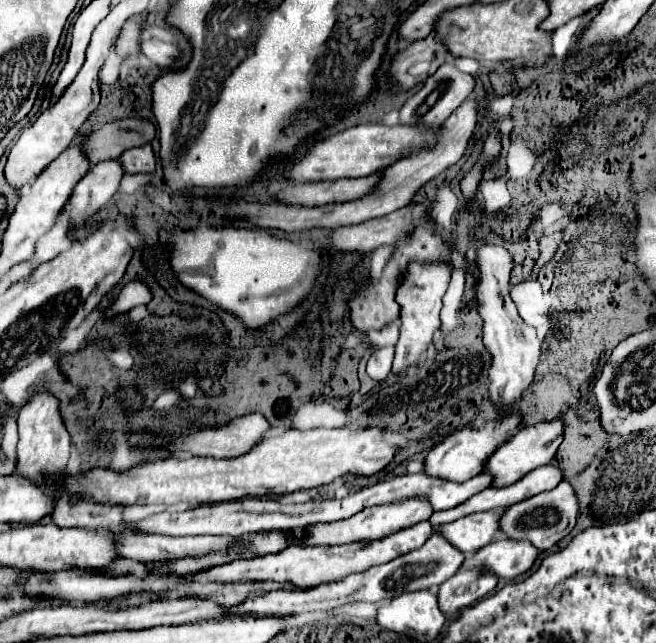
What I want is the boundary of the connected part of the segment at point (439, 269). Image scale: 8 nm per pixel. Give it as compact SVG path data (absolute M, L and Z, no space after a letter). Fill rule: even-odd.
M411 263L407 269L407 275L397 289L397 303L401 305L401 335L395 347L395 361L393 361L393 373L401 375L405 367L419 365L427 347L433 343L435 331L441 327L439 311L443 307L443 295L447 291L451 279L451 265L449 263L433 263L433 265L421 265Z

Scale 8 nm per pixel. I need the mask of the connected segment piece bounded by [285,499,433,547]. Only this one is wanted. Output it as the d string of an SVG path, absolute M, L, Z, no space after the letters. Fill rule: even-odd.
M407 499L401 503L393 505L379 505L379 507L369 507L365 511L359 511L359 515L353 515L351 519L341 519L335 523L315 523L305 527L305 533L301 537L295 537L291 531L285 531L287 539L291 539L291 545L299 547L315 547L315 545L347 545L347 543L357 543L357 541L375 541L383 539L385 535L391 535L395 531L413 527L421 521L427 521L431 517L433 509L425 499Z

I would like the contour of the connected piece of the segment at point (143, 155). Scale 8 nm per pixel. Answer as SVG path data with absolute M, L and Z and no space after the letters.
M141 145L123 151L119 163L125 173L153 173L155 171L155 155L151 145Z

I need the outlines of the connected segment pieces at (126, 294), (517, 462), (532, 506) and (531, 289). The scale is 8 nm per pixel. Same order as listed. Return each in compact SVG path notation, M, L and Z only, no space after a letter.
M131 281L121 289L119 299L109 307L109 311L105 315L113 317L113 315L129 311L137 305L147 305L149 301L151 301L151 291L147 289L147 285L143 285L141 281Z
M555 419L555 421L547 421L547 423L537 423L533 427L523 427L519 429L517 435L513 435L509 441L505 441L485 463L483 473L491 475L491 487L505 487L505 485L513 485L515 481L519 481L523 475L527 475L529 471L547 465L557 447L563 441L563 421Z
M561 481L555 489L551 491L545 491L545 493L539 493L539 495L533 495L521 503L515 503L511 505L509 509L503 511L501 519L499 519L499 527L501 527L501 533L509 539L527 539L533 543L533 547L545 551L545 549L551 549L557 541L561 541L565 535L567 535L567 529L569 529L569 523L571 523L571 529L575 527L575 517L577 517L577 499L575 499L575 493L573 493L573 487L565 481Z
M527 281L511 287L511 297L517 303L519 315L523 321L535 329L549 327L553 317L549 311L549 301L547 295L543 293L539 281Z

